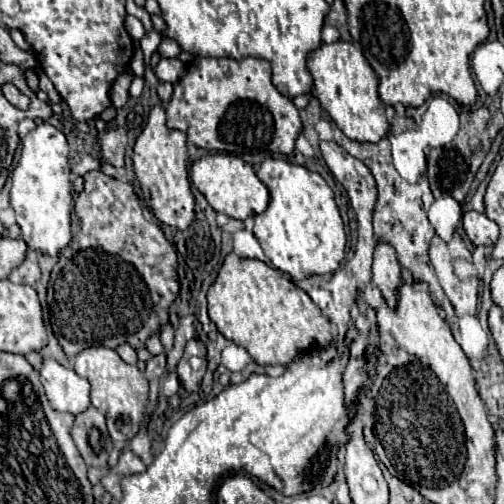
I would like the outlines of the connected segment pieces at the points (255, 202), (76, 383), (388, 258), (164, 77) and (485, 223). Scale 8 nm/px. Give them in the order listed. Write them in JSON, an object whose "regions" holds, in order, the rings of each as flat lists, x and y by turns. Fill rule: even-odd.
{"regions":[[[228,154,204,156,192,164,190,178,192,178,192,184,204,194,208,204,216,212,226,214,228,218,246,220,250,216,256,216,256,214,266,210,268,200,270,200,266,186,258,180,252,166,236,156,228,156]],[[54,358,42,362,40,382,54,410,78,414,90,406,90,382]],[[380,240,374,250,372,262,372,282,382,290,384,300,390,308,396,304,396,288,400,284,400,264,392,244]],[[162,58,160,64,154,68,154,74,156,74,158,80,174,84,174,82,178,82,186,74,186,66,178,58,174,58,174,60]],[[466,212,462,226,474,246,492,246,498,238,498,224,480,212]]]}

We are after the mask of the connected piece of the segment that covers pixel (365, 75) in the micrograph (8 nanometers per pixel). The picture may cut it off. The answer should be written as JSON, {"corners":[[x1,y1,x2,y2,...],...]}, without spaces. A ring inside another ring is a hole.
{"corners":[[352,42,322,44,308,56,308,68,314,78,316,98,330,114,334,124,354,142,378,142,388,136,390,120,384,112,384,102,378,98,378,76]]}

